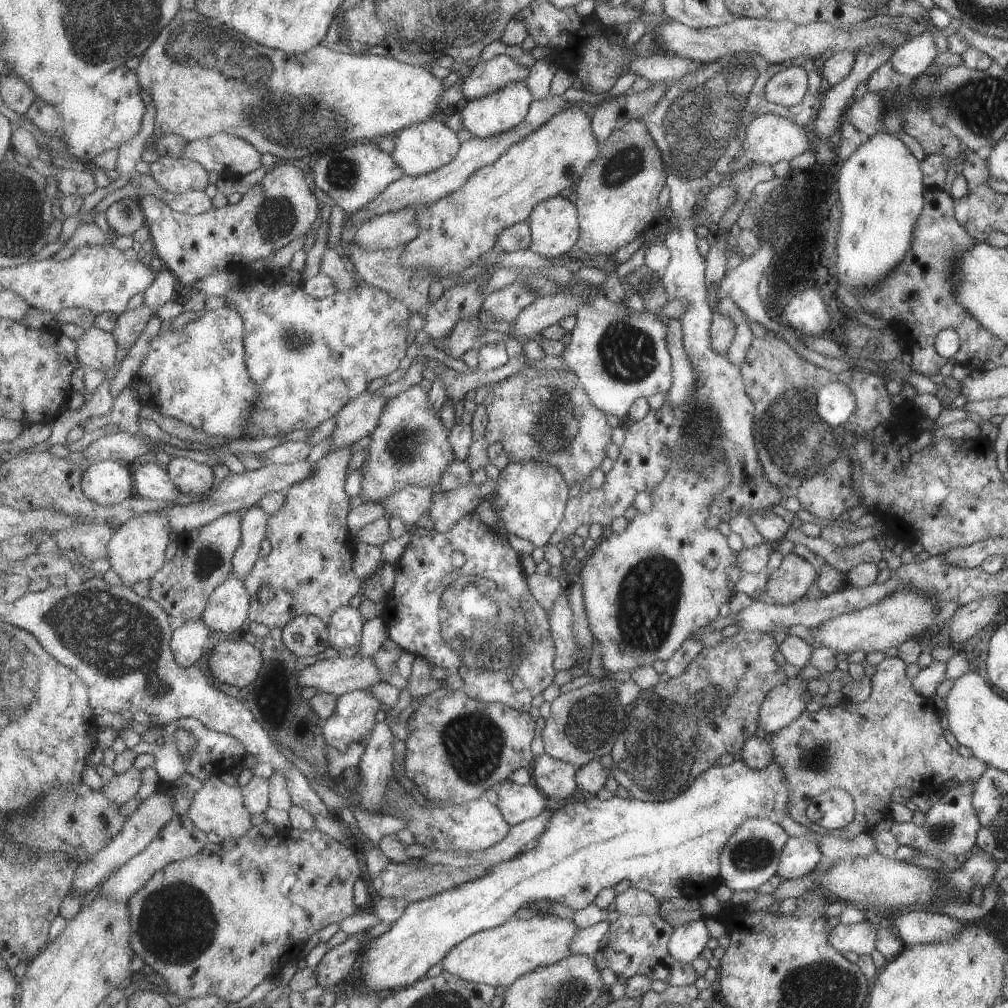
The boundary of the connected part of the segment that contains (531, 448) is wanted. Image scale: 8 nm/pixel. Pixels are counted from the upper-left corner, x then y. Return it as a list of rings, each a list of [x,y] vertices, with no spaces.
[[[523,367],[510,377],[506,377],[500,380],[498,383],[489,384],[489,394],[484,400],[483,404],[487,407],[489,418],[485,425],[485,438],[489,440],[490,444],[493,442],[500,442],[503,449],[506,451],[509,462],[519,461],[531,461],[533,459],[537,461],[543,461],[547,464],[559,467],[564,474],[564,477],[568,480],[569,484],[580,483],[589,477],[591,472],[595,468],[601,466],[601,462],[605,460],[605,446],[609,444],[611,440],[611,428],[607,426],[607,420],[605,420],[605,413],[599,410],[591,400],[588,390],[585,390],[584,384],[581,382],[579,375],[573,372],[571,369],[533,369],[530,367]]]

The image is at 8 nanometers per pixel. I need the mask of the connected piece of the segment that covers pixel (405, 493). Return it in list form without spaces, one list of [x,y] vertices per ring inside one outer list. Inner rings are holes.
[[[407,485],[400,491],[395,491],[389,497],[382,499],[379,504],[388,508],[389,519],[401,517],[413,528],[415,522],[430,511],[433,497],[434,493],[431,487]]]

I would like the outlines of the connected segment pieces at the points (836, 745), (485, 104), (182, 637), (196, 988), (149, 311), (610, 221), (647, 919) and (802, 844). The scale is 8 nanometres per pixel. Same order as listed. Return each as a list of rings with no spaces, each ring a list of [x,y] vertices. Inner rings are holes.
[[[898,656],[883,657],[874,665],[875,671],[870,676],[872,690],[863,702],[840,700],[836,705],[828,707],[823,704],[817,712],[808,712],[806,709],[789,724],[771,734],[769,738],[772,748],[772,758],[784,771],[784,780],[788,787],[788,814],[787,817],[797,824],[805,825],[816,835],[829,835],[840,839],[850,839],[860,832],[869,833],[879,820],[890,818],[887,814],[889,794],[897,786],[904,786],[913,792],[914,797],[925,796],[937,792],[937,784],[947,780],[959,780],[959,785],[966,782],[977,782],[989,766],[978,758],[961,758],[943,736],[943,728],[939,726],[939,718],[933,710],[931,700],[919,696],[913,690],[911,679],[905,675],[907,664]],[[831,787],[846,790],[855,804],[855,816],[844,827],[836,830],[826,830],[814,825],[805,814],[810,800]]]
[[[513,81],[487,96],[462,103],[463,128],[475,137],[489,138],[515,128],[525,120],[534,101],[527,81]]]
[[[203,620],[184,623],[174,630],[172,636],[172,649],[176,661],[182,667],[190,667],[199,662],[207,653],[207,640],[211,631]]]
[[[284,828],[277,831],[273,837],[257,835],[256,837],[241,837],[232,842],[221,843],[222,848],[216,853],[205,855],[196,854],[191,858],[181,859],[165,866],[156,872],[129,900],[130,917],[132,922],[131,942],[134,951],[155,973],[160,974],[166,981],[166,989],[186,999],[217,995],[227,1002],[237,1002],[249,996],[265,978],[279,976],[286,962],[297,961],[303,946],[315,932],[345,918],[357,914],[359,907],[355,904],[355,882],[365,875],[363,863],[351,847],[339,842],[332,836],[317,829],[299,830]]]
[[[143,304],[118,316],[112,333],[119,348],[125,352],[128,351],[137,342],[139,334],[145,332],[145,328],[147,328],[147,324],[154,314],[155,312],[150,306]]]
[[[631,119],[623,123],[618,129],[612,130],[605,142],[600,145],[600,153],[588,166],[586,173],[575,186],[576,204],[580,218],[581,234],[577,241],[577,248],[587,254],[595,256],[610,256],[623,244],[631,242],[641,228],[645,228],[653,216],[657,206],[657,194],[665,184],[664,164],[659,158],[659,149],[652,135],[648,133],[643,119]]]
[[[620,914],[613,922],[609,922],[605,936],[600,942],[600,950],[606,958],[606,967],[614,972],[616,976],[622,974],[625,979],[633,975],[646,976],[650,981],[661,980],[667,986],[682,987],[693,985],[698,978],[691,963],[680,963],[676,961],[667,950],[667,943],[673,928],[667,924],[661,917],[655,915],[624,915]]]
[[[811,836],[788,837],[775,875],[778,875],[781,881],[799,878],[813,870],[821,855],[819,843]]]

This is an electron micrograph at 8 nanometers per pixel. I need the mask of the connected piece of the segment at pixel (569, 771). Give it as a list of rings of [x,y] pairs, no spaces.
[[[545,752],[535,759],[530,774],[532,782],[540,786],[544,793],[561,800],[575,792],[578,784],[576,781],[578,769],[575,765],[556,759]]]

